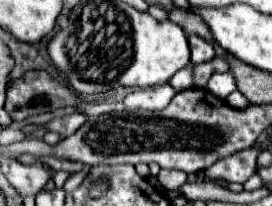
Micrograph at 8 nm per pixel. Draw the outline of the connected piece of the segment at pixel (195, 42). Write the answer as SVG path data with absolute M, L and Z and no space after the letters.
M189 36L189 46L191 46L191 62L193 64L209 62L215 58L215 50L213 50L211 42L207 42L199 36Z

